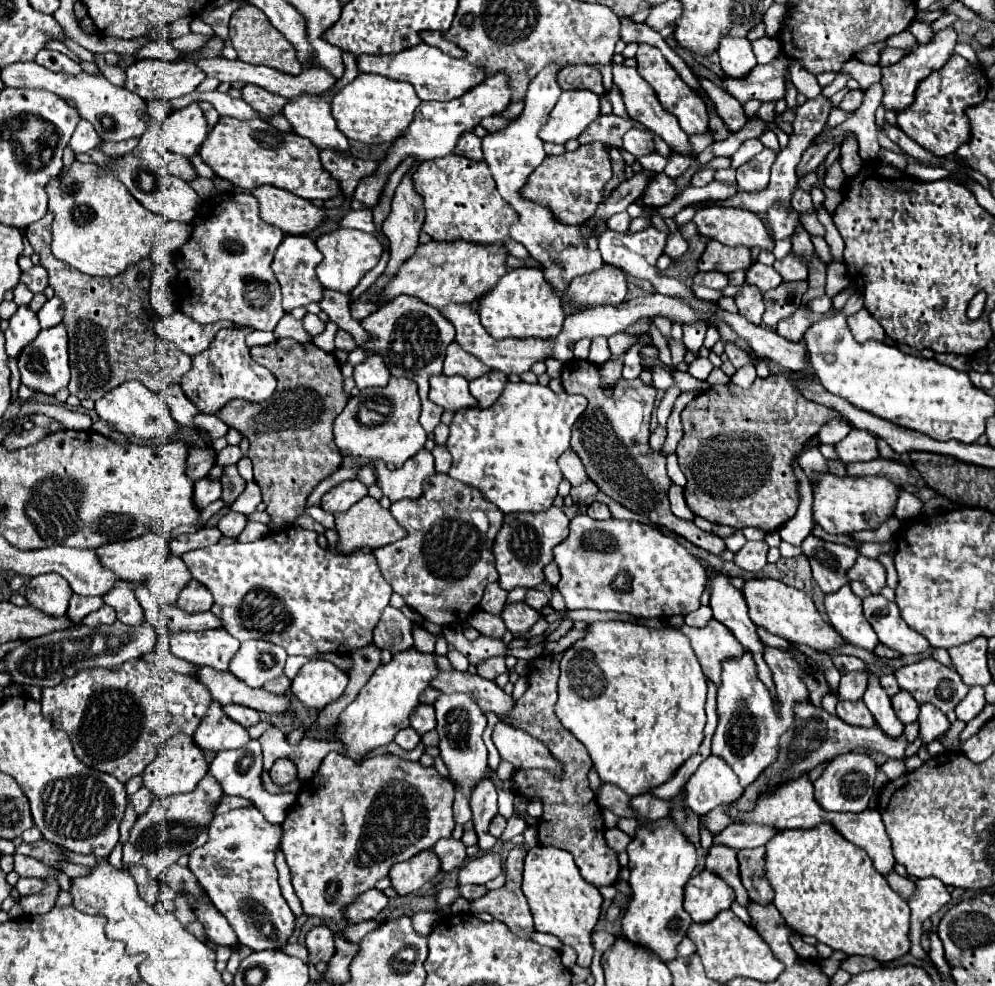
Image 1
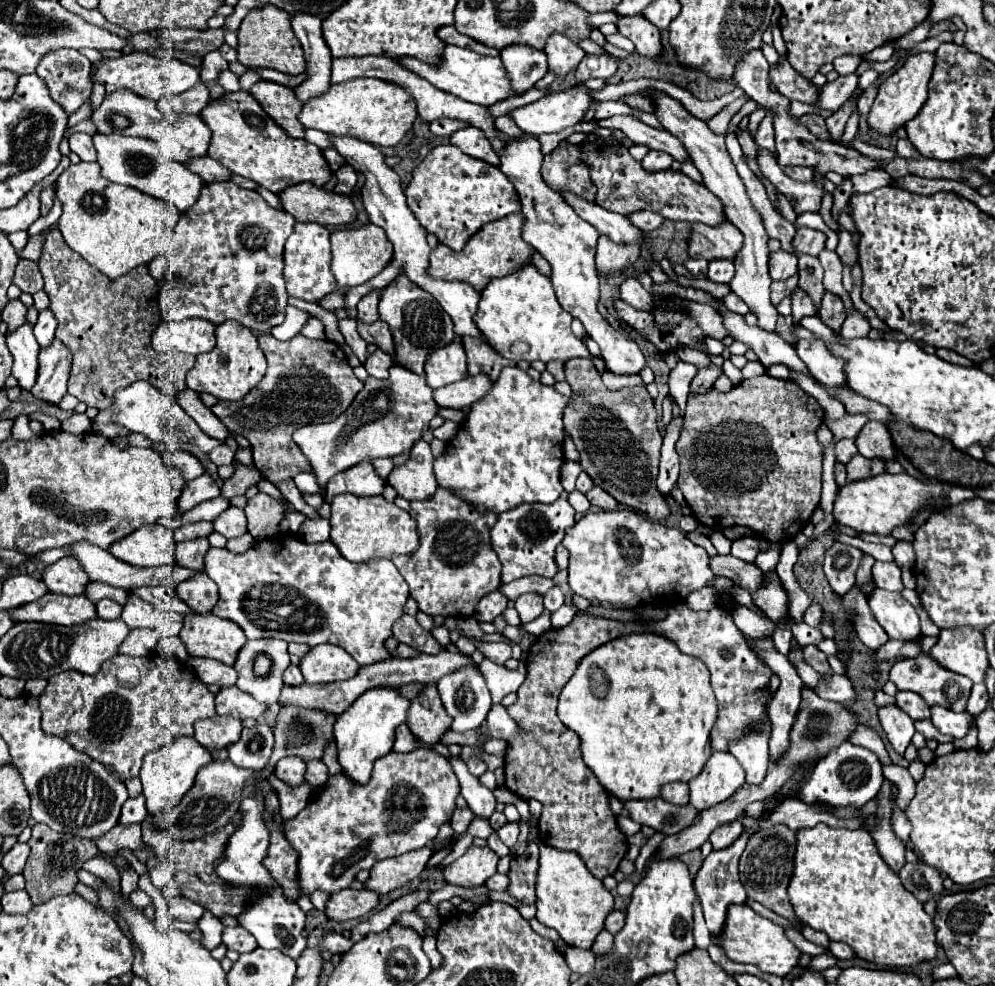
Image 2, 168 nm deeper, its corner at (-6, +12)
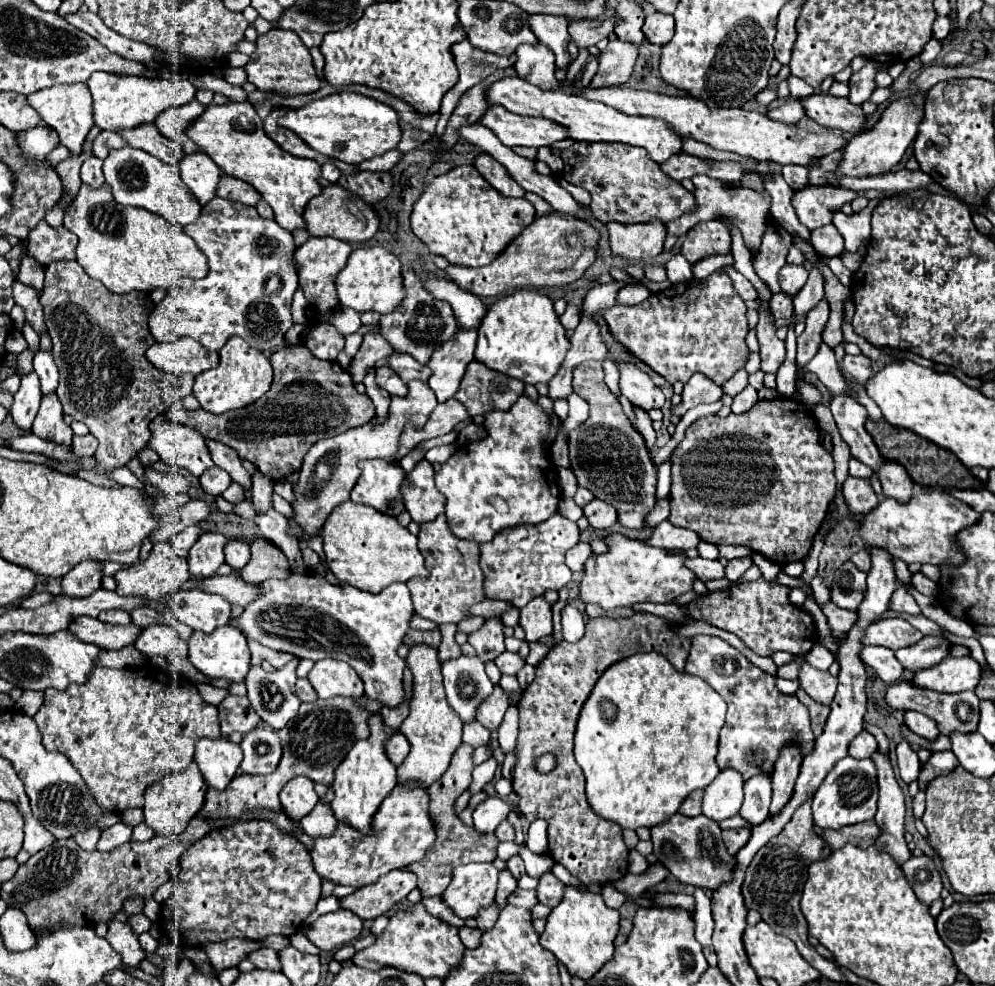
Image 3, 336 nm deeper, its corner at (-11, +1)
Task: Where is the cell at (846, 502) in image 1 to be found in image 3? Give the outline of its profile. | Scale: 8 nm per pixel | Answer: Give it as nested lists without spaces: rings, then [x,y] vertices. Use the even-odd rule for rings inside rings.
[[[927,487],[919,489],[909,501],[899,503],[893,497],[885,497],[873,511],[861,517],[859,535],[869,547],[887,551],[889,555],[903,559],[905,563],[931,563],[931,565],[959,565],[963,563],[963,551],[955,543],[955,533],[971,527],[979,521],[979,513],[959,501],[947,491]]]

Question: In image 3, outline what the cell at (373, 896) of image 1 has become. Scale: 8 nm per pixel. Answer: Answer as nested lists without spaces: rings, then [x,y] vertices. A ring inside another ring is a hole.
[[[337,909],[333,913],[321,915],[315,923],[311,923],[307,937],[315,943],[321,951],[333,951],[355,941],[361,933],[363,919],[347,909]]]

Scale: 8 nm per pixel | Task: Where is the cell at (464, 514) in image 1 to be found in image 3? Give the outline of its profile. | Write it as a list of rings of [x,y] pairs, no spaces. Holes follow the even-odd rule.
[[[439,515],[437,519],[423,523],[419,531],[419,551],[425,557],[425,567],[429,571],[427,577],[413,577],[407,581],[407,587],[413,597],[415,613],[423,619],[429,619],[437,625],[445,623],[459,623],[463,619],[469,619],[469,609],[485,601],[485,589],[483,589],[483,571],[479,567],[479,543],[469,539],[459,539],[445,515]]]

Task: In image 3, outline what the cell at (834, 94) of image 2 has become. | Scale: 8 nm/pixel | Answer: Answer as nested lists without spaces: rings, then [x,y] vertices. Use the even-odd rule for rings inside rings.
[[[867,61],[867,65],[859,71],[859,73],[853,73],[851,79],[849,79],[849,85],[851,85],[851,103],[853,105],[861,105],[863,101],[867,101],[873,93],[873,89],[877,87],[875,85],[875,63],[873,61]]]

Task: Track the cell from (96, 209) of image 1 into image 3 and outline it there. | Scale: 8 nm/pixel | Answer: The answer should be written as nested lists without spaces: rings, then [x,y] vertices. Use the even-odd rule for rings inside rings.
[[[83,183],[77,197],[65,209],[63,225],[79,237],[79,265],[89,277],[99,279],[113,293],[123,295],[135,289],[153,291],[155,287],[169,289],[175,285],[175,277],[201,279],[207,275],[207,257],[203,257],[181,225],[171,225],[141,207],[119,205],[107,183],[99,189]]]

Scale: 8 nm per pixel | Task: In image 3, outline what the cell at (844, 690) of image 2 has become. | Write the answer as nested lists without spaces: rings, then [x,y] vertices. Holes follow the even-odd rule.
[[[803,663],[801,673],[799,673],[799,683],[801,689],[813,697],[821,705],[831,705],[837,689],[837,677],[829,675],[829,671],[819,671],[811,669],[811,665]]]

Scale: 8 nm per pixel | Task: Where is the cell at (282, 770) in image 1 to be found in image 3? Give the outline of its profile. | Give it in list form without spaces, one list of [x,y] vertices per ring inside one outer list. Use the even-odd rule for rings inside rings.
[[[293,777],[291,781],[287,781],[287,785],[281,789],[279,797],[281,797],[281,805],[285,809],[285,815],[289,819],[305,817],[319,801],[319,797],[313,789],[313,781],[307,777]]]

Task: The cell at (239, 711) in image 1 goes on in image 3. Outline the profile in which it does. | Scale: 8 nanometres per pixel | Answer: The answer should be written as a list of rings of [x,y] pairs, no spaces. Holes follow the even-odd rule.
[[[227,695],[219,705],[219,721],[221,721],[221,735],[227,737],[233,731],[241,733],[253,731],[261,723],[261,717],[255,713],[255,709],[251,709],[247,697]]]

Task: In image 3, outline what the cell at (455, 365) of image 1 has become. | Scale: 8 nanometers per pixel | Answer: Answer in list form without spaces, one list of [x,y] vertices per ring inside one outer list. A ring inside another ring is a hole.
[[[471,361],[455,399],[467,405],[467,411],[475,417],[491,409],[509,409],[523,393],[523,387],[523,381],[489,369],[481,361]]]

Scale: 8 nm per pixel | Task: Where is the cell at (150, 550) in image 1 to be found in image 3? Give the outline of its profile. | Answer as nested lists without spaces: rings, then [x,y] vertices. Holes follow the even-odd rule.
[[[161,541],[161,543],[153,545],[153,549],[145,561],[139,561],[139,565],[119,569],[113,577],[117,581],[119,593],[123,593],[123,595],[147,595],[153,599],[153,603],[157,603],[163,595],[177,591],[191,575],[187,571],[187,561],[175,555],[169,541]]]

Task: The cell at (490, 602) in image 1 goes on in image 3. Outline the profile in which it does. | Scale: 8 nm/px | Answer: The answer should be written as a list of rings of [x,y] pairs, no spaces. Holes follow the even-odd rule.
[[[501,617],[485,619],[483,627],[469,635],[469,643],[475,647],[477,657],[483,663],[497,659],[505,651],[505,645],[503,645],[503,621],[501,621]]]

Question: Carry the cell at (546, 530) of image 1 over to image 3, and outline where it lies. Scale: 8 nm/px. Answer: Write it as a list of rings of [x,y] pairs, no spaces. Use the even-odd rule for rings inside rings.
[[[561,513],[533,527],[537,537],[529,551],[507,541],[509,529],[499,531],[493,541],[481,543],[481,569],[485,573],[485,591],[489,593],[489,599],[505,599],[521,609],[527,601],[543,595],[547,589],[559,591],[569,583],[571,569],[565,565],[565,551],[579,543],[579,527]]]

